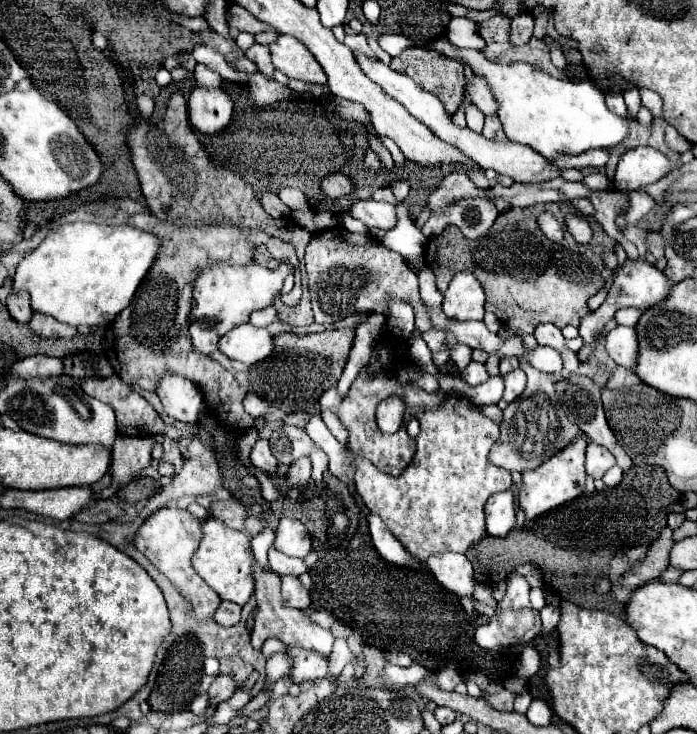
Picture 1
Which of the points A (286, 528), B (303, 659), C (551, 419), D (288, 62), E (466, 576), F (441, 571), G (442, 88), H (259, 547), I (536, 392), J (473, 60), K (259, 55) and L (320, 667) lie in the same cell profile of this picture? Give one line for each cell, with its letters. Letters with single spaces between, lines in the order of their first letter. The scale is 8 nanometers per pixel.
A
B L
C I
D
E F
G
H
J
K

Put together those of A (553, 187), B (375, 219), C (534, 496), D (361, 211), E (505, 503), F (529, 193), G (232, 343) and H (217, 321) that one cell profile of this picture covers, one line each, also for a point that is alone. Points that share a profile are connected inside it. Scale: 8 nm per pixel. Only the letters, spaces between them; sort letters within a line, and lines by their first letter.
A F
B D
C
E
G
H

